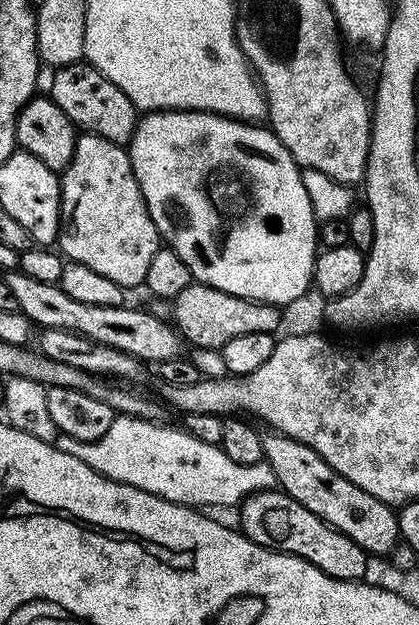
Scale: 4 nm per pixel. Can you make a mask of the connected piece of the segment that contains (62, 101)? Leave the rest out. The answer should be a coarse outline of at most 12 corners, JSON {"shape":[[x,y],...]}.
{"shape":[[90,63],[54,70],[49,97],[73,125],[120,143],[133,102]]}

